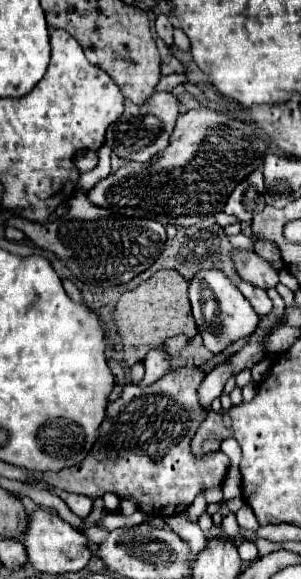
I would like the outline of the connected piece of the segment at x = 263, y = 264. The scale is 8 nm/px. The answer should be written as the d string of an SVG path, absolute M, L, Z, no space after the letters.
M235 249L233 259L235 259L237 273L243 281L247 281L255 287L261 287L261 289L269 289L279 283L277 271L265 259L261 259L255 251Z

